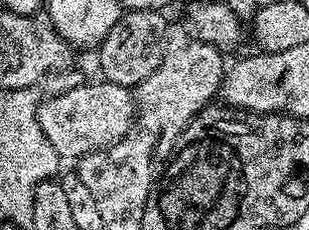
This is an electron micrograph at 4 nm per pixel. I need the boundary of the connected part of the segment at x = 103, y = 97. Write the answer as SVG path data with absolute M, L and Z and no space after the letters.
M100 82L81 83L58 95L50 94L37 106L39 129L43 129L47 141L51 141L55 153L62 160L79 161L83 156L93 151L102 151L104 147L110 147L129 134L135 118L134 92L123 85Z

